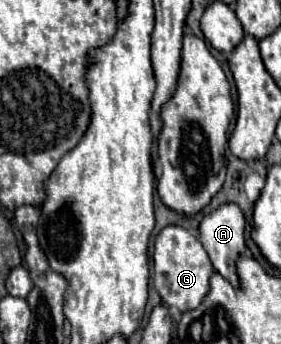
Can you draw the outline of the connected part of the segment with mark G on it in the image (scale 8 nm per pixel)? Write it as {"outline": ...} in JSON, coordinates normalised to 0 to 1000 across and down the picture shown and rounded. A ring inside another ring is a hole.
{"outline":[[[591,660],[562,677],[548,712],[548,834],[577,863],[577,881],[598,892],[626,892],[641,910],[698,898],[726,858],[740,858],[747,805],[762,776],[740,753],[705,689],[648,660]]]}

